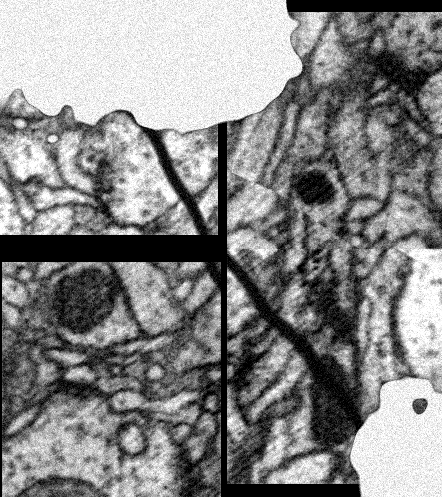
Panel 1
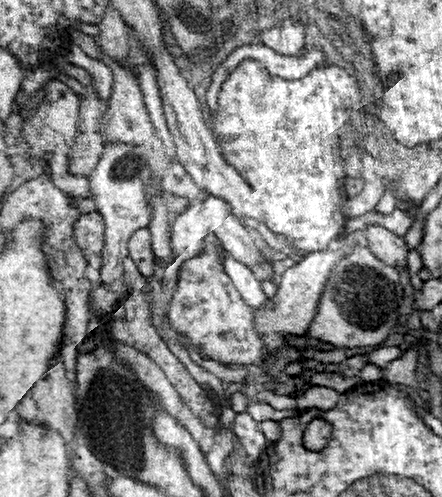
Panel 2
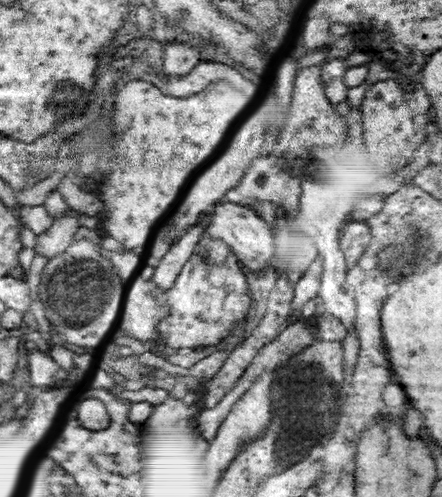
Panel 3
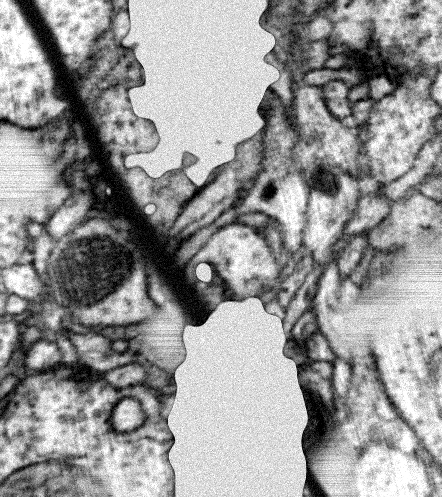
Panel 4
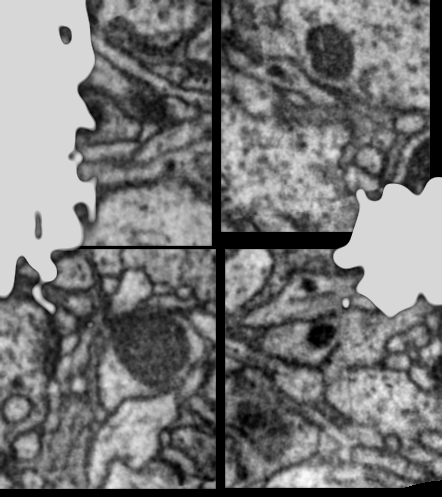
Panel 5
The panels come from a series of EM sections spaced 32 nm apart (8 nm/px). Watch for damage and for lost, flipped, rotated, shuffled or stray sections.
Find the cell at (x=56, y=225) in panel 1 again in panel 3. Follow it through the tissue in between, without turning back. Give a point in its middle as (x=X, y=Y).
(x=58, y=237)

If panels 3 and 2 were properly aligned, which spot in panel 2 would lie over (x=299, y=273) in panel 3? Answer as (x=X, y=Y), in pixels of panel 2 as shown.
(x=143, y=270)

